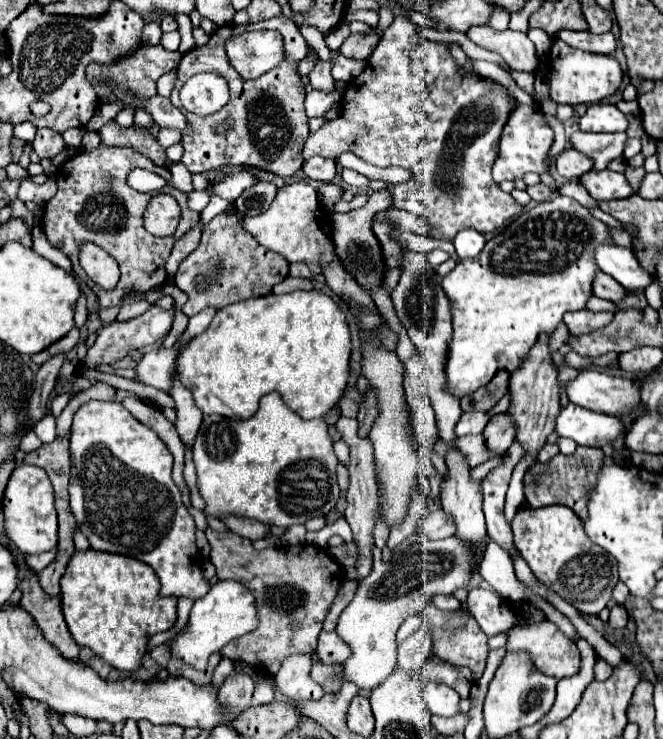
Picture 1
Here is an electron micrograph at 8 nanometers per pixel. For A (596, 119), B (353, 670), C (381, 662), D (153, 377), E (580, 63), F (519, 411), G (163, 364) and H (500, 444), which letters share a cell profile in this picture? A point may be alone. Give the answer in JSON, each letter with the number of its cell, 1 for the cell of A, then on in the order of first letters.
{"A":1,"B":2,"C":2,"D":3,"E":4,"F":5,"G":3,"H":6}

